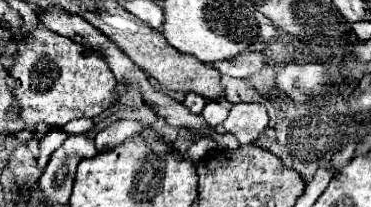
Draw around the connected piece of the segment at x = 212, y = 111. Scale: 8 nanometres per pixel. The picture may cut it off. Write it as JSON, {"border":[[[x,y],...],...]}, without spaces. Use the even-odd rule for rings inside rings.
{"border":[[[210,100],[210,102],[204,106],[202,116],[204,116],[204,120],[208,122],[208,126],[216,128],[216,126],[220,126],[220,124],[226,120],[230,108],[232,108],[232,104],[226,102],[226,100]]]}

